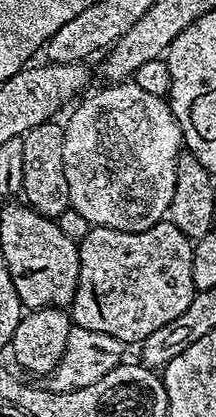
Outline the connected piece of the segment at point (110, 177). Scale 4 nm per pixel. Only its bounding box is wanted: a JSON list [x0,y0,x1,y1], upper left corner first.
[64,82,184,232]

